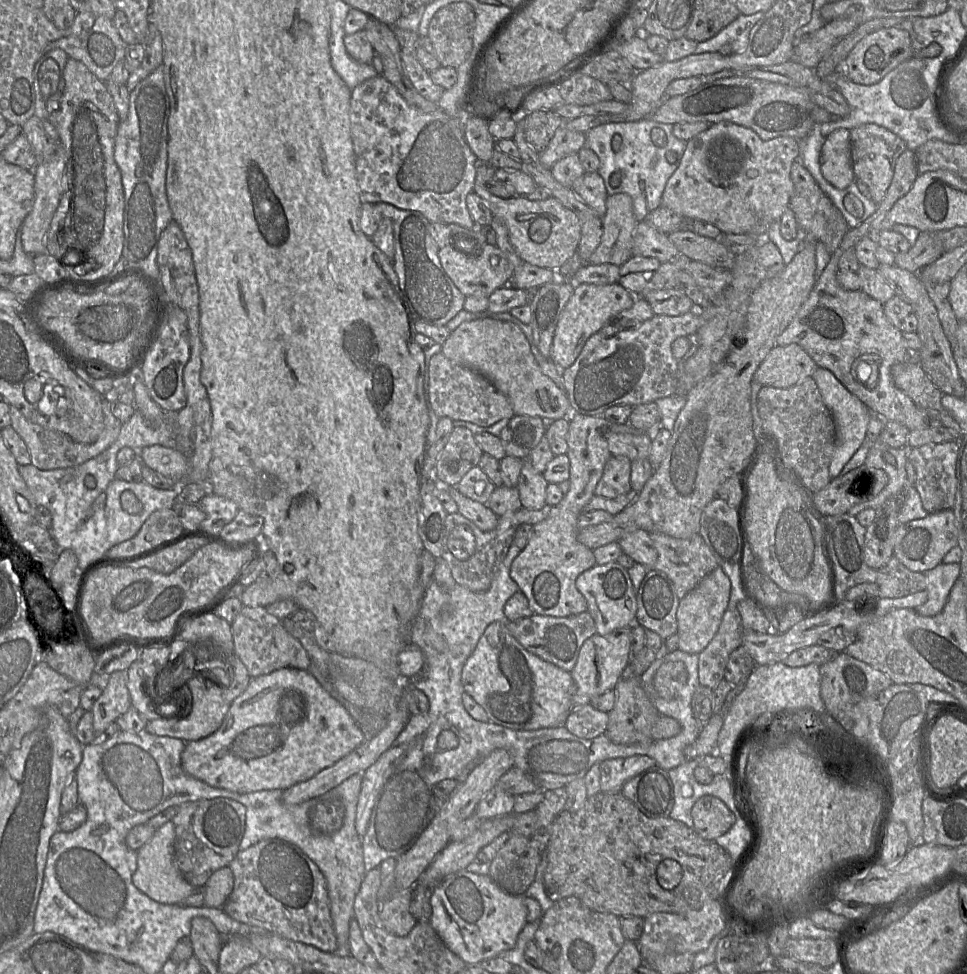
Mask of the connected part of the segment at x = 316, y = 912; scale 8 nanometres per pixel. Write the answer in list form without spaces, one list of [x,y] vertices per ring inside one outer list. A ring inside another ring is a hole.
[[[278,838],[265,839],[239,851],[228,866],[233,872],[234,886],[222,908],[231,918],[327,953],[338,951],[326,879],[318,866],[298,846]]]

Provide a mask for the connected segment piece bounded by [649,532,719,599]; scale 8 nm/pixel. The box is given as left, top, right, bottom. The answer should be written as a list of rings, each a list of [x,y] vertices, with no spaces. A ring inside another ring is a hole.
[[[652,532],[649,535],[657,551],[657,561],[653,568],[670,578],[679,599],[685,597],[704,577],[719,567],[699,533],[689,538],[676,538],[660,532]]]

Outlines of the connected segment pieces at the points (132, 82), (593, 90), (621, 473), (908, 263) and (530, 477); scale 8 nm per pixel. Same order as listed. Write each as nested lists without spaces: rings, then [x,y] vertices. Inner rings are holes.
[[[153,22],[148,24],[144,48],[144,57],[140,66],[129,74],[126,84],[129,91],[163,63],[163,40]]]
[[[578,73],[559,86],[563,103],[587,106],[612,99],[608,86],[589,75]]]
[[[610,456],[594,495],[604,498],[616,498],[630,492],[631,462],[625,456]]]
[[[920,232],[914,245],[907,252],[895,256],[894,265],[917,273],[926,265],[937,260],[944,252],[936,232]]]
[[[528,461],[523,462],[516,488],[522,508],[540,510],[546,504],[546,488],[548,483],[537,473]]]

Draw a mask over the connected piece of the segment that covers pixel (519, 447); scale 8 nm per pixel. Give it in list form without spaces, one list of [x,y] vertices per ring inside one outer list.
[[[514,415],[501,430],[499,438],[506,455],[526,459],[545,436],[545,431],[543,419]]]

